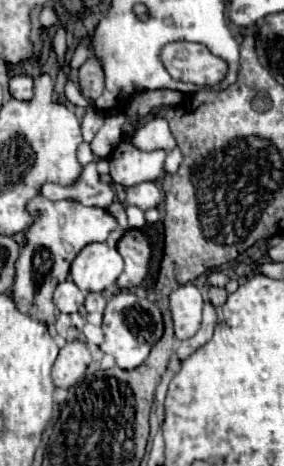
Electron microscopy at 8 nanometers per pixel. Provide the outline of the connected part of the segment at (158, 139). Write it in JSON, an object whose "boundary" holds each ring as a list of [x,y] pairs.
{"boundary":[[[163,117],[149,119],[135,133],[127,135],[127,141],[131,141],[137,149],[143,149],[143,151],[151,151],[151,149],[171,151],[175,147],[175,139]]]}

